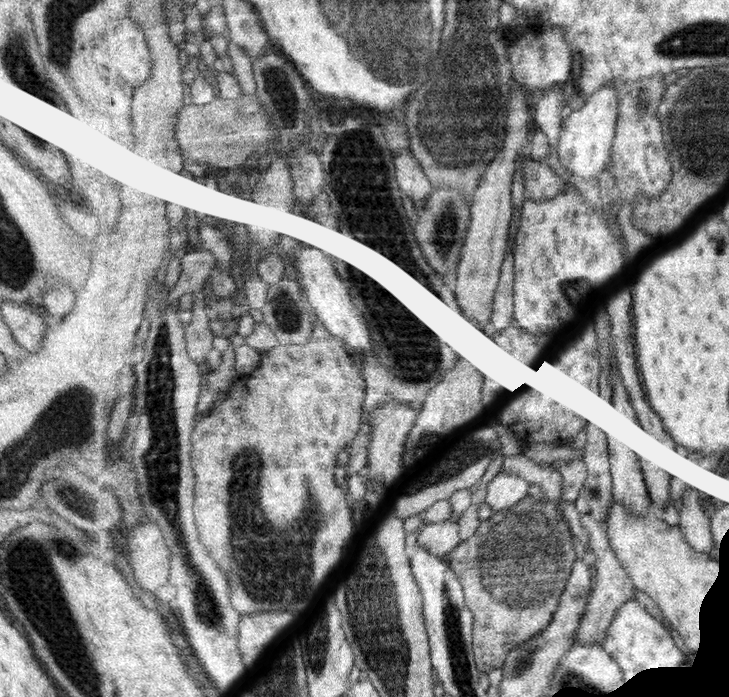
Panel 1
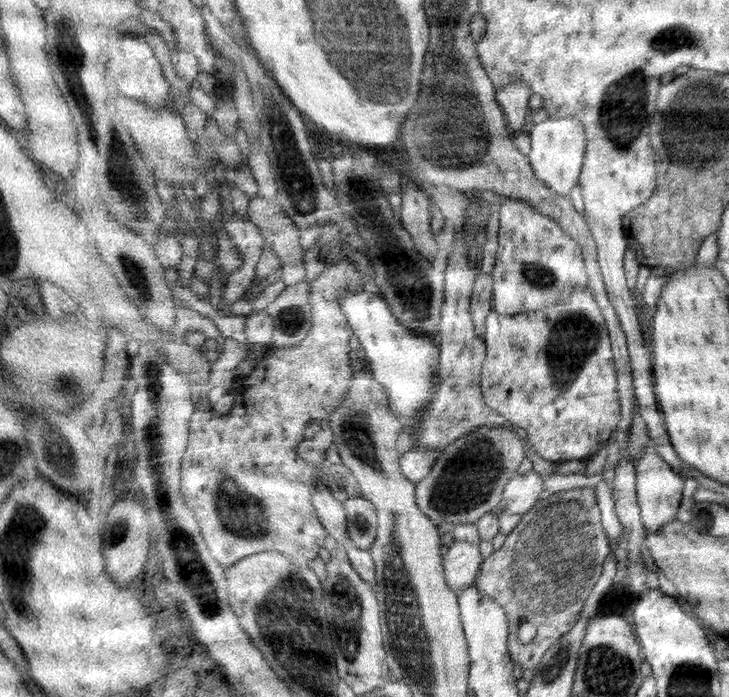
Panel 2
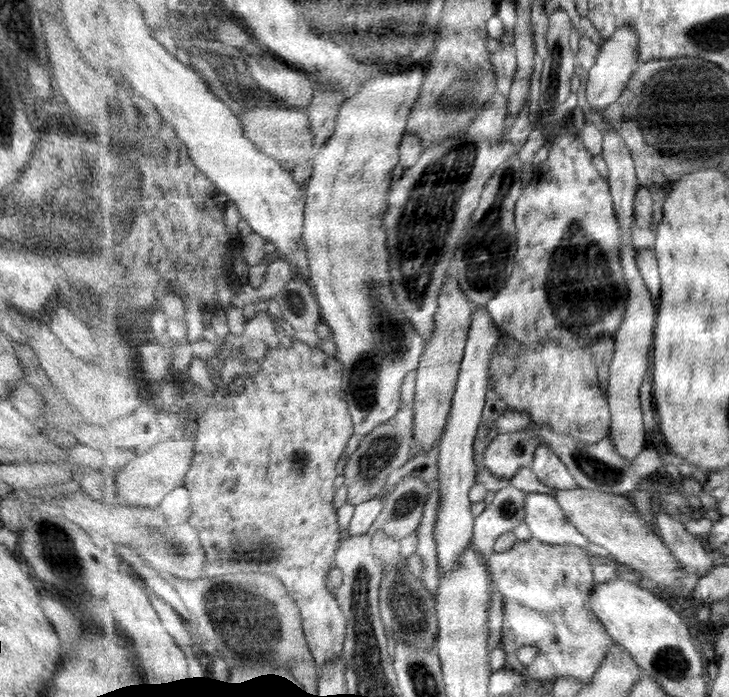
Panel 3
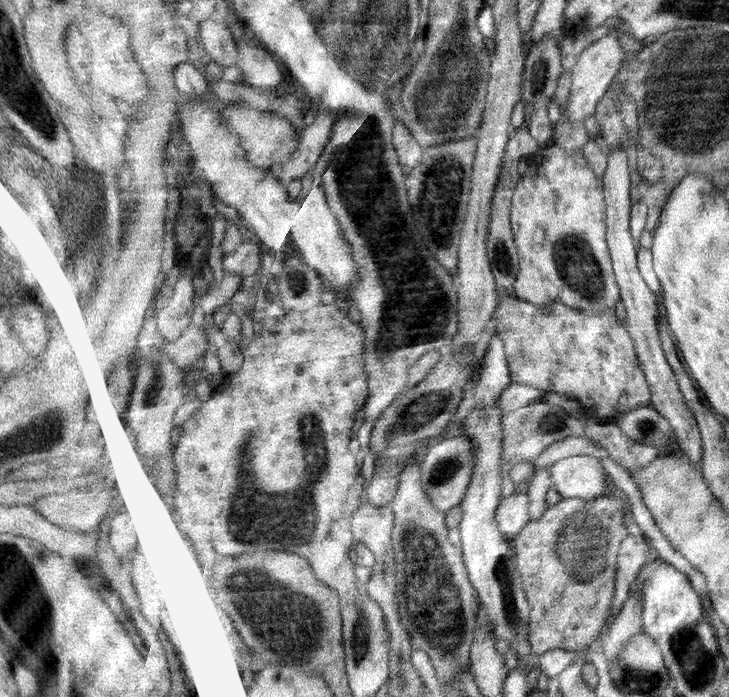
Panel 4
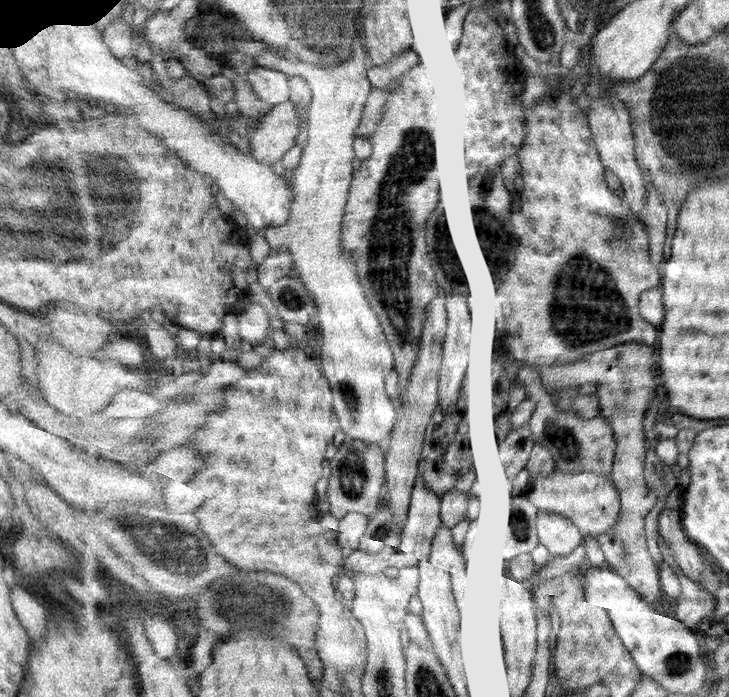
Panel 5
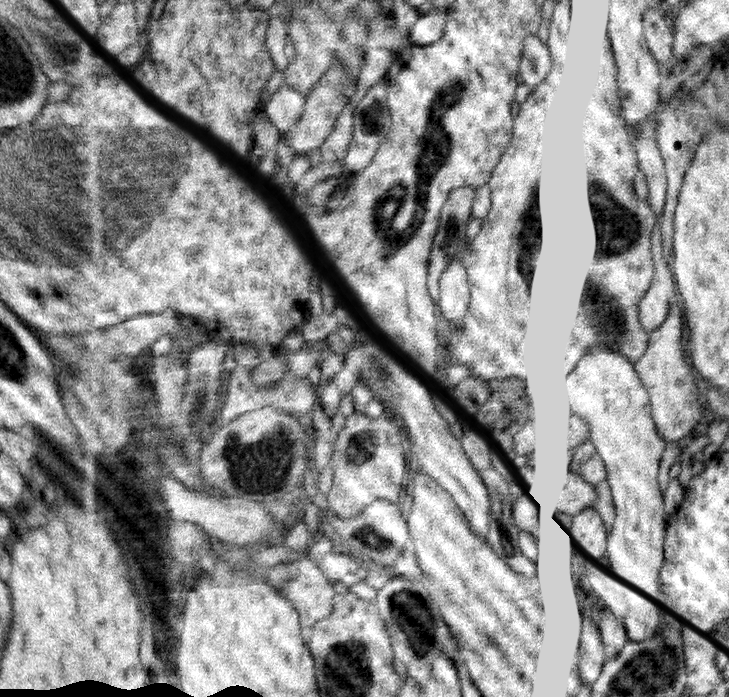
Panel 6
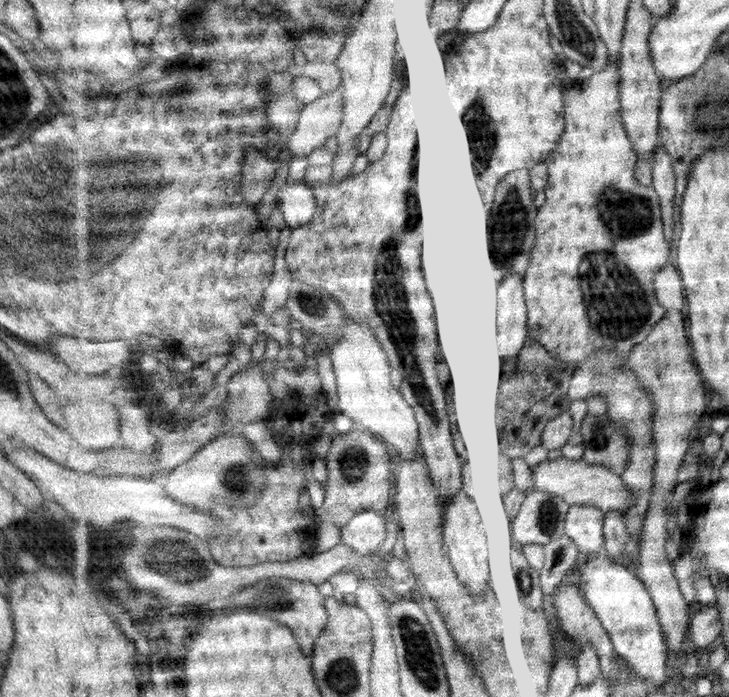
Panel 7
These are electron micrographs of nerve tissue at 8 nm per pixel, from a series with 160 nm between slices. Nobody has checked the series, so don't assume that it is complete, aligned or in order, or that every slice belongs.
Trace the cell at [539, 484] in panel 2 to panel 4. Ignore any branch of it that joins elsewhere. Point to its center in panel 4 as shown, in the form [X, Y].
[578, 476]

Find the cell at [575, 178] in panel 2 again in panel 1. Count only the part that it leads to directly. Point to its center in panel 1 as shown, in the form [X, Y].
[586, 145]

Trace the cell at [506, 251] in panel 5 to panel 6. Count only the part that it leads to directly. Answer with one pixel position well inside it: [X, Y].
[453, 242]

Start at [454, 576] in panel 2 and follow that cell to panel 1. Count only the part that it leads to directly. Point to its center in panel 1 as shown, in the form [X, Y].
[440, 538]

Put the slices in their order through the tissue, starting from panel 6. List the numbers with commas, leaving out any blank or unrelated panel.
6, 7, 5, 3, 4, 1, 2

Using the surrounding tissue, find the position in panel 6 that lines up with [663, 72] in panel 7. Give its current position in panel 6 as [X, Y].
[652, 86]

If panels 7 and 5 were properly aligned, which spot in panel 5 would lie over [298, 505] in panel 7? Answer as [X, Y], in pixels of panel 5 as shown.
[297, 502]

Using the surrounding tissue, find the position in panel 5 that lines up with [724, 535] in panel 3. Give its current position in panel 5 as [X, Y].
[711, 512]

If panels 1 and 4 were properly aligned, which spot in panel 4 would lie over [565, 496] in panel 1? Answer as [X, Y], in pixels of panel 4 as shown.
[627, 474]

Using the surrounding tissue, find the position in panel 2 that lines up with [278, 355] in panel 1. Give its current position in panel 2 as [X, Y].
[278, 348]

